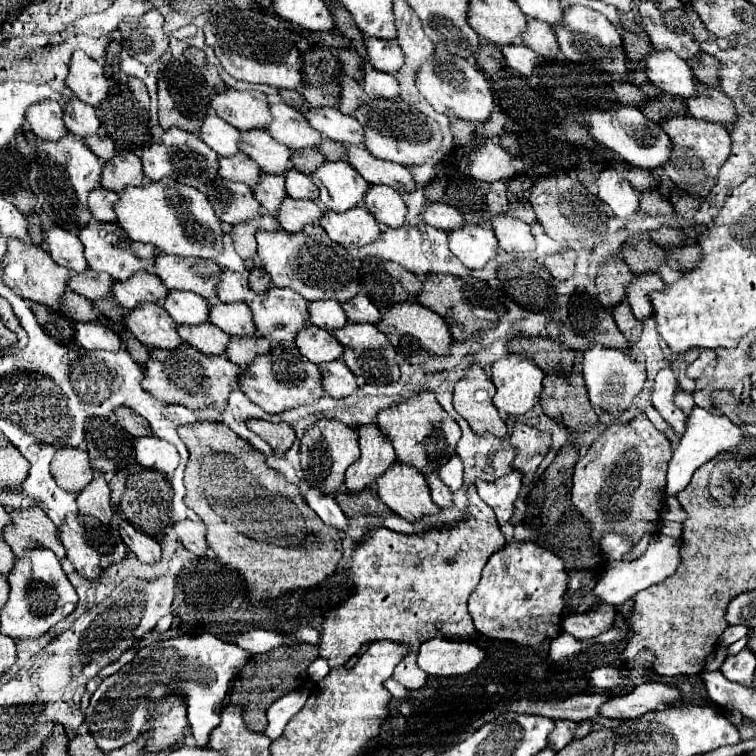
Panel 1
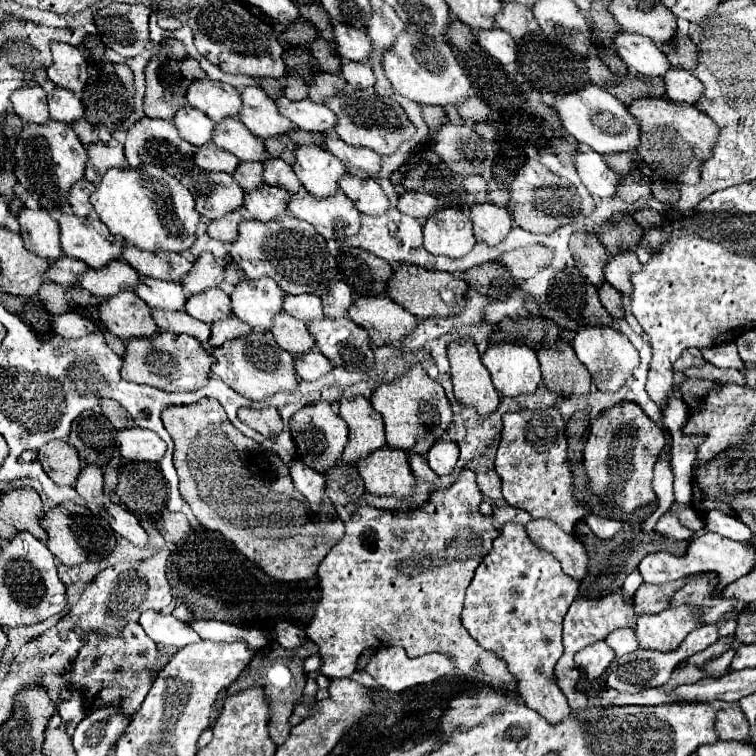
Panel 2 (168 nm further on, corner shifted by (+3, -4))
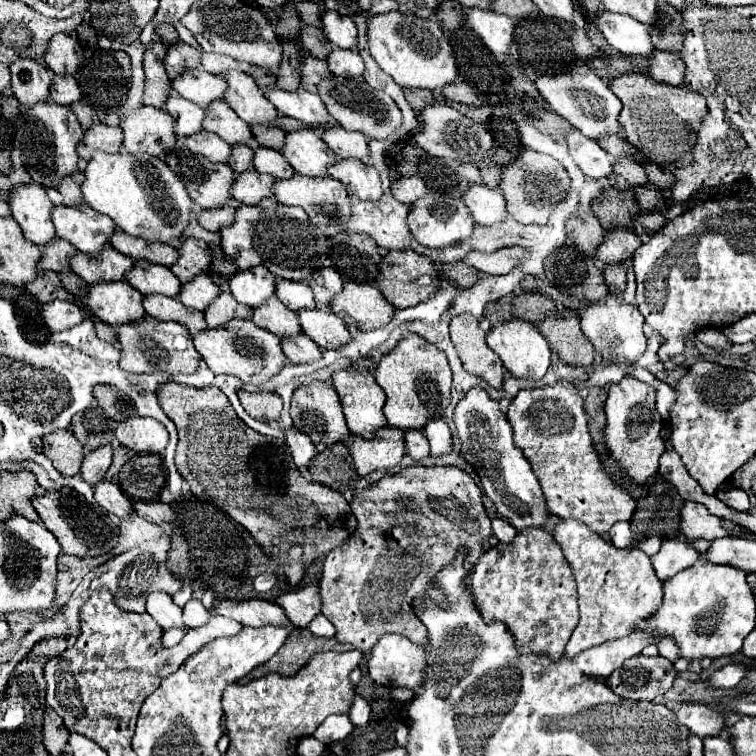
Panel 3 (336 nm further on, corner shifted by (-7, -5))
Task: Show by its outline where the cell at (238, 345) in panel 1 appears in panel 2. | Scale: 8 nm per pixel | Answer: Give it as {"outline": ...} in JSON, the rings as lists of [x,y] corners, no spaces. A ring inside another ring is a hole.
{"outline":[[[228,318],[228,320],[220,320],[216,324],[212,324],[212,338],[210,338],[210,346],[222,346],[228,340],[236,340],[236,338],[246,338],[248,332],[252,332],[252,328],[248,328],[246,322],[240,322],[240,318]]]}

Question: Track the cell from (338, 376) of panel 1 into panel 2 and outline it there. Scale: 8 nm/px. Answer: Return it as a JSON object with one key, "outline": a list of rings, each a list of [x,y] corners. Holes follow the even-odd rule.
{"outline":[[[318,350],[296,356],[296,372],[302,380],[306,382],[314,382],[324,374],[330,374],[330,370],[334,370],[332,362],[328,358],[324,358],[324,354],[320,354]]]}

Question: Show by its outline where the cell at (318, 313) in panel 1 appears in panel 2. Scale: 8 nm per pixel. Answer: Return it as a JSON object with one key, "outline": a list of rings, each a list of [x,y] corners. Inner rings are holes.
{"outline":[[[286,294],[284,296],[284,312],[302,320],[302,322],[312,322],[316,318],[326,318],[324,308],[322,308],[322,300],[314,294],[300,294],[300,296]]]}

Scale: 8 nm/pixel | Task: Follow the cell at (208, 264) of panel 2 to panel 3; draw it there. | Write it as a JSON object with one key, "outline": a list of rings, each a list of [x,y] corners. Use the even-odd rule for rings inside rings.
{"outline":[[[184,237],[178,247],[178,263],[170,267],[170,271],[182,281],[192,281],[198,273],[204,273],[210,269],[212,263],[212,251],[204,241],[188,239]]]}

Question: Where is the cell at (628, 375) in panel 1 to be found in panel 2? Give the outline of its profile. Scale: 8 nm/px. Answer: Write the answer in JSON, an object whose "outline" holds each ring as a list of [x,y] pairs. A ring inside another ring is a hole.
{"outline":[[[586,326],[582,332],[576,334],[572,348],[578,354],[578,360],[588,368],[598,390],[608,394],[618,392],[628,382],[634,368],[640,364],[638,350],[630,344],[628,336],[606,326]]]}

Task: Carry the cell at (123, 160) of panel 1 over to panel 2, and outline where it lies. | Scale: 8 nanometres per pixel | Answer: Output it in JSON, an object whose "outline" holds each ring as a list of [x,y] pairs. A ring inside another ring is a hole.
{"outline":[[[116,140],[92,144],[88,148],[88,162],[86,162],[88,182],[92,182],[92,184],[100,182],[102,174],[106,174],[110,168],[118,168],[118,170],[128,168],[122,144],[118,144]]]}

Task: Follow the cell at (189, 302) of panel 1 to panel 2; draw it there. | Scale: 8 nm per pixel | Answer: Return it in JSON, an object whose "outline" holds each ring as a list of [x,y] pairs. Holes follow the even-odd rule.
{"outline":[[[142,278],[136,292],[152,310],[182,312],[184,302],[188,300],[188,294],[182,288],[182,284],[154,280],[154,278]]]}

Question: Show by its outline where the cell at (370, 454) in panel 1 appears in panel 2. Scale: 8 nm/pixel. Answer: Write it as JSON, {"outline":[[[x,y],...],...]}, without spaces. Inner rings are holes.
{"outline":[[[342,398],[342,402],[338,404],[338,414],[344,418],[350,430],[350,442],[342,454],[344,462],[358,462],[360,458],[372,454],[372,450],[380,450],[380,446],[386,446],[382,418],[366,398]]]}

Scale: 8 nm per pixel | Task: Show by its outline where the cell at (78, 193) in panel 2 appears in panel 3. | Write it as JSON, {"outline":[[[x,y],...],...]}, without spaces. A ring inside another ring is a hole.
{"outline":[[[76,171],[74,175],[66,175],[62,179],[62,183],[58,185],[58,191],[64,197],[64,205],[78,205],[82,203],[82,191],[80,191],[80,183],[82,183],[82,171]]]}

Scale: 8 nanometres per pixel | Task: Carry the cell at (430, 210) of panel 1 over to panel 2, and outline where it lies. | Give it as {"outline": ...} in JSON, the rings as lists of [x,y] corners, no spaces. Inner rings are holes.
{"outline":[[[404,192],[400,196],[400,212],[412,218],[428,218],[438,210],[438,200],[426,192]]]}

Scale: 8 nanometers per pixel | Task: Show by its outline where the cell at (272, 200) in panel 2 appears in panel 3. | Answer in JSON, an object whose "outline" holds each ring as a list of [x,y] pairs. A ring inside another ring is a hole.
{"outline":[[[246,171],[246,175],[236,175],[232,197],[246,205],[256,205],[264,197],[272,197],[272,183],[274,177],[254,171]]]}

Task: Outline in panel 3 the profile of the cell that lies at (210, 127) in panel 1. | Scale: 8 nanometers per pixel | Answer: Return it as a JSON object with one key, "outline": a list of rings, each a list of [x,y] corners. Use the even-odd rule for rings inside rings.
{"outline":[[[170,95],[166,99],[166,111],[174,117],[174,133],[186,137],[192,133],[202,131],[202,119],[204,119],[204,109],[198,107],[196,103],[190,103],[188,99],[180,95]]]}

